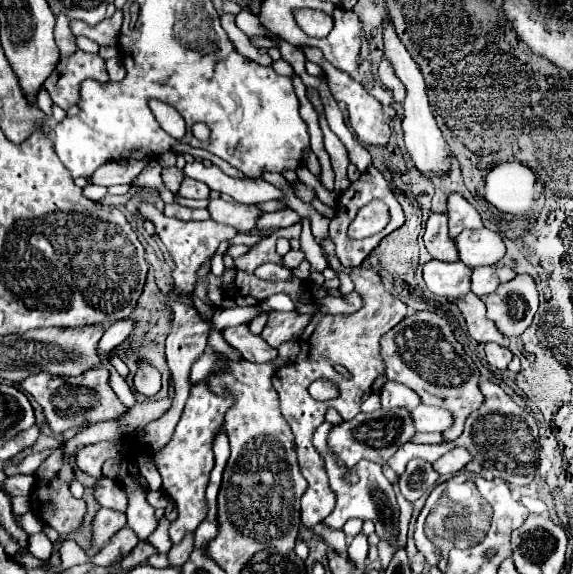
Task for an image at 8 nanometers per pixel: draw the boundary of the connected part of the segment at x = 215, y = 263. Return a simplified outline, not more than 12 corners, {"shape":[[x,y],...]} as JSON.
{"shape":[[221,243],[212,258],[212,273],[224,273],[223,254],[229,243]]}

